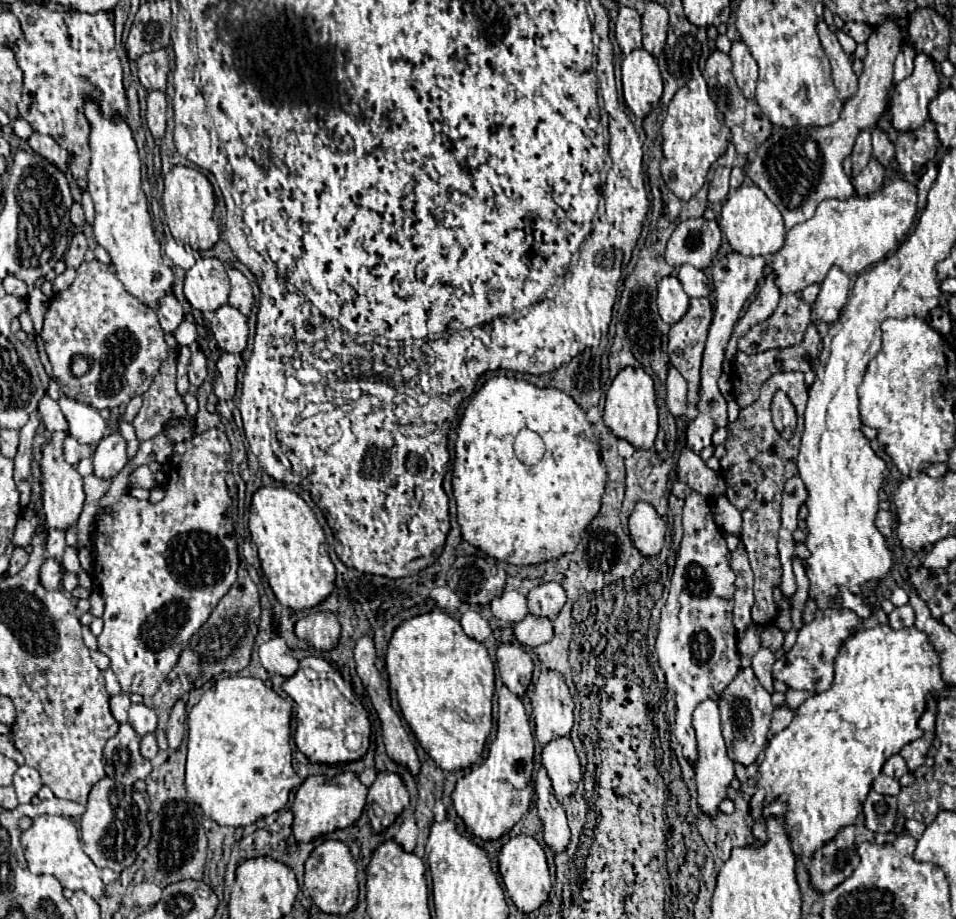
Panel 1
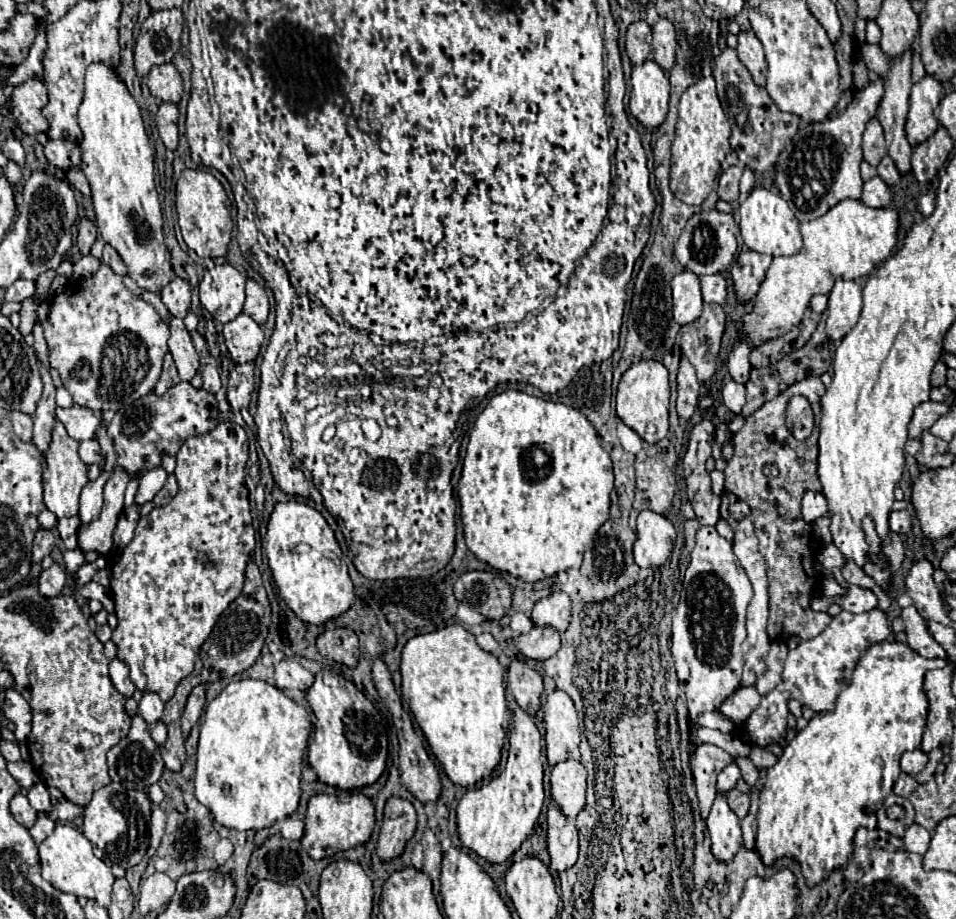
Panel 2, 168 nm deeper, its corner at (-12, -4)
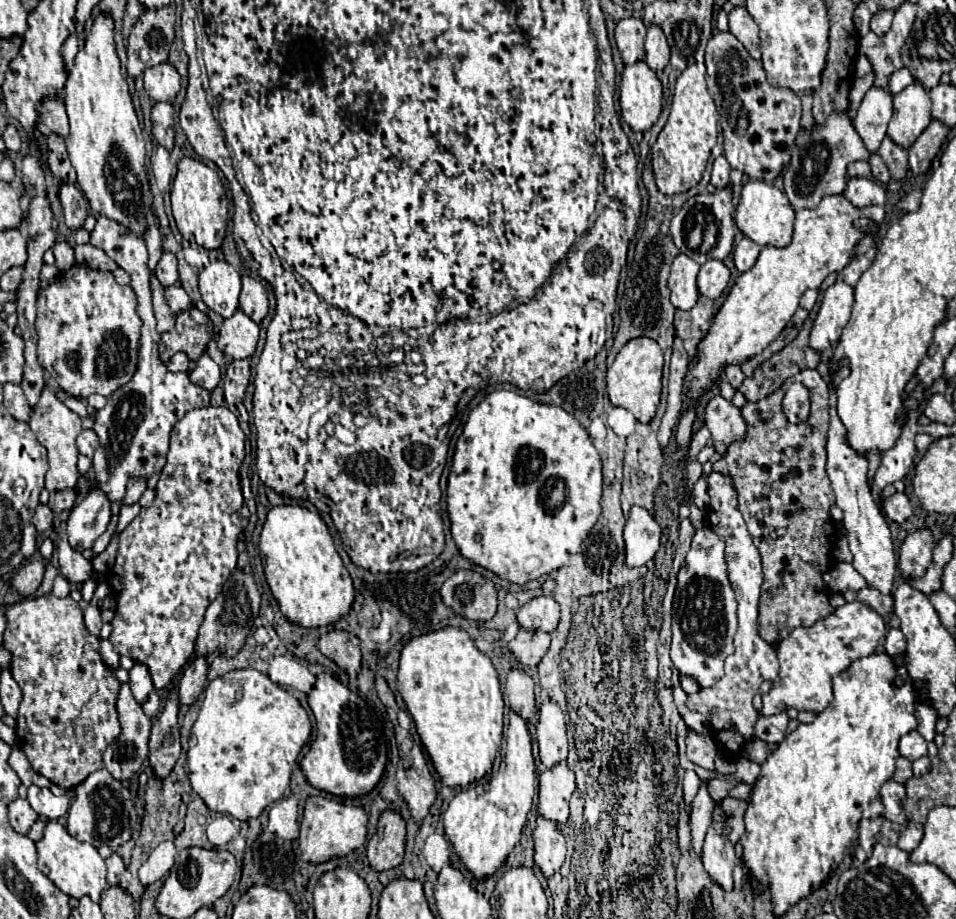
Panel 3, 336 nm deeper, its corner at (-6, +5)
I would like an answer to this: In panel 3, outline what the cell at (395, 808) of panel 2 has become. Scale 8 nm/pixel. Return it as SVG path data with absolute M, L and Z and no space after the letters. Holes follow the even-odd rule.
M387 810L381 814L377 832L367 842L367 860L375 872L393 870L403 862L405 852L405 822L403 818Z

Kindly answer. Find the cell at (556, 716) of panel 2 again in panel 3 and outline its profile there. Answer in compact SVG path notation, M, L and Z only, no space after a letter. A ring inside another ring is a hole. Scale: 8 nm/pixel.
M545 698L539 708L537 742L539 742L539 760L545 768L557 766L567 758L565 714L551 698Z

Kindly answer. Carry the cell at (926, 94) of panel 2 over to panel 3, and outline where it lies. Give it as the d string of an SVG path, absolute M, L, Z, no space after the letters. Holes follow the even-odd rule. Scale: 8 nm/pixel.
M921 82L907 86L895 96L895 110L887 136L901 148L909 148L931 122L931 98Z

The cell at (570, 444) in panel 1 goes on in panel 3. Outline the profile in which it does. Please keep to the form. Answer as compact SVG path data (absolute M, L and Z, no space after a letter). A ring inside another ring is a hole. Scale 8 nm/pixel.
M497 390L497 392L489 394L469 414L467 424L463 428L463 434L459 436L457 446L455 446L455 456L453 456L449 486L447 486L447 514L449 514L449 520L451 520L451 536L453 536L459 552L461 552L461 556L467 558L471 564L483 566L483 568L491 570L493 574L497 574L499 578L503 578L511 584L525 584L529 580L541 578L543 574L549 574L553 570L559 570L559 568L567 566L569 558L581 550L583 538L591 532L591 528L595 526L595 522L601 514L601 506L599 506L601 484L603 484L603 478L601 478L599 454L597 454L587 430L571 414L567 414L563 408L539 404L539 402L533 402L525 396L509 392L509 390Z

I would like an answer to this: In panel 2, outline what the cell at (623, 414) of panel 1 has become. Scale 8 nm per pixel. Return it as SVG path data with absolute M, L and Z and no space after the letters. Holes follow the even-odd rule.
M659 361L633 363L621 377L617 387L617 415L647 443L661 441L669 431L669 379L667 369Z

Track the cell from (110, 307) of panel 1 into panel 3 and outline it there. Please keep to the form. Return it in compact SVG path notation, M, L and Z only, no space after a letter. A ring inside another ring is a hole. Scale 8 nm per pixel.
M85 264L71 266L55 282L39 292L35 328L39 334L39 364L59 382L59 386L69 396L83 400L91 394L111 396L117 388L131 380L137 368L137 344L141 336L137 298L131 286L119 286L111 272L91 270Z

